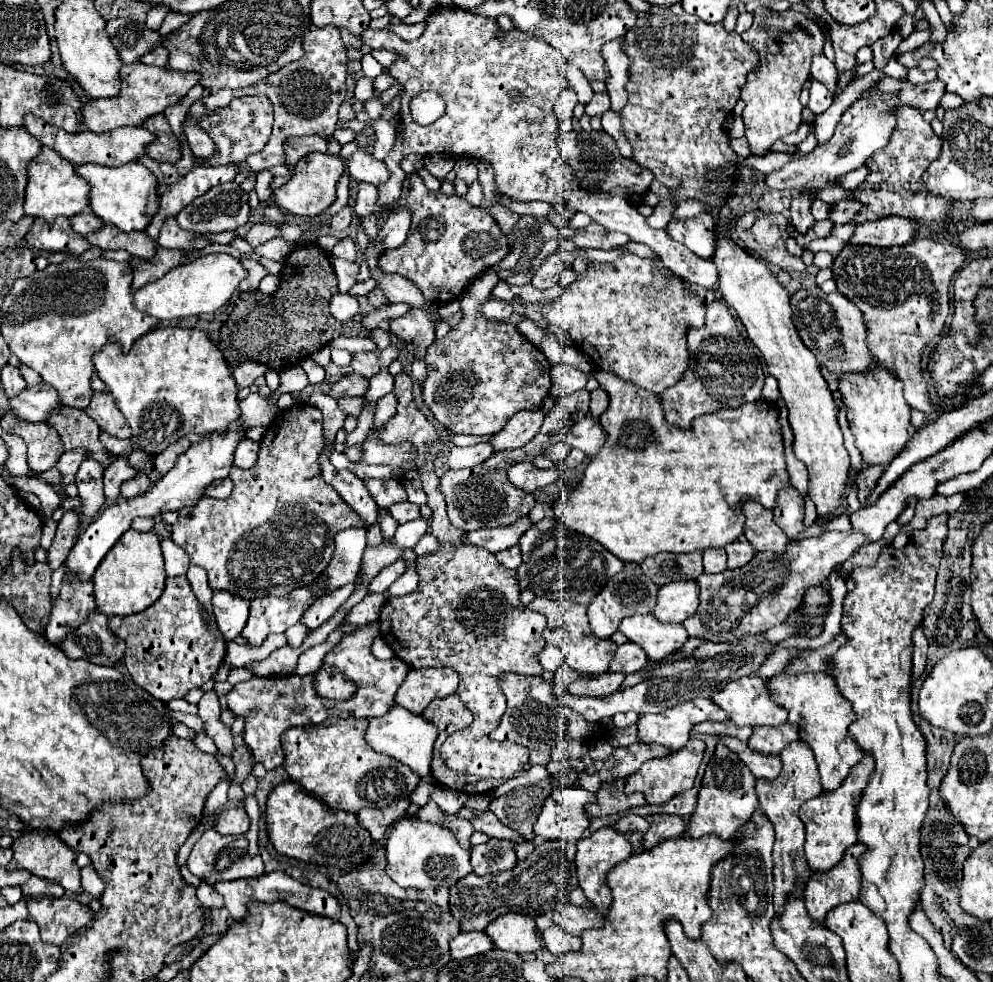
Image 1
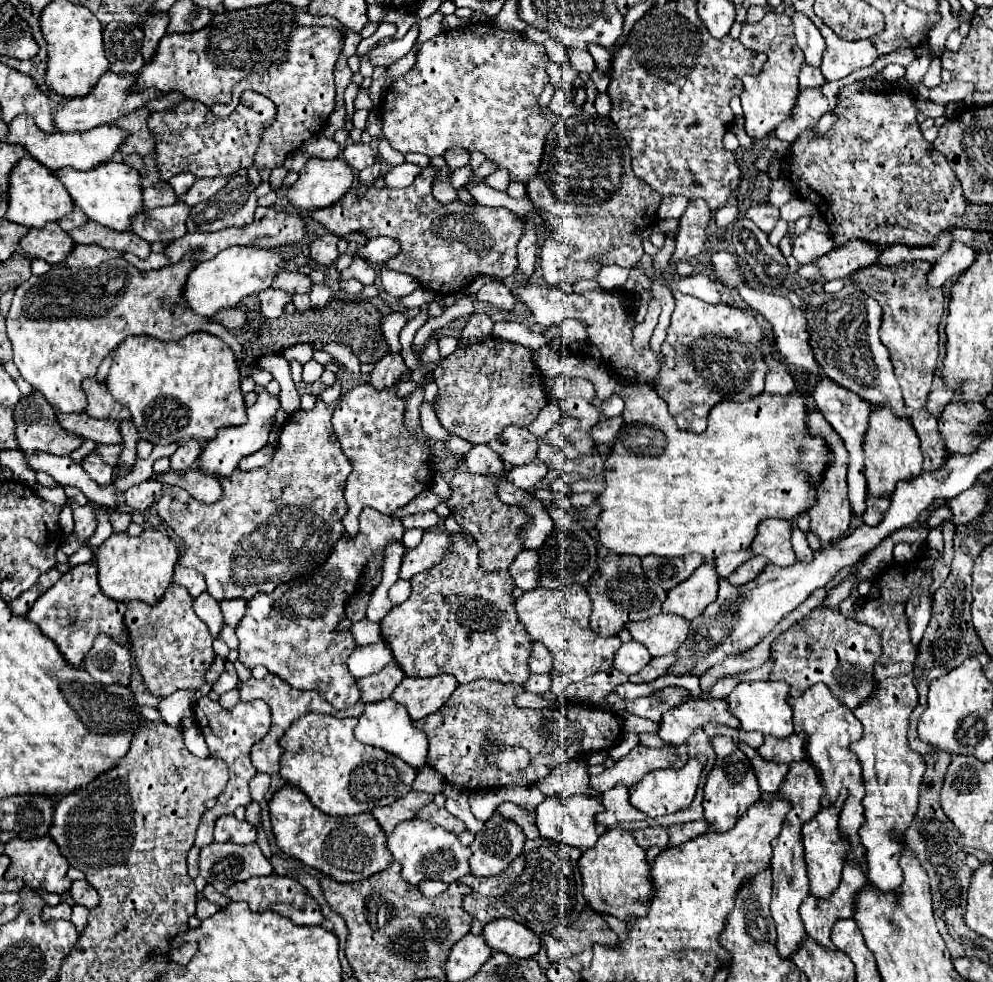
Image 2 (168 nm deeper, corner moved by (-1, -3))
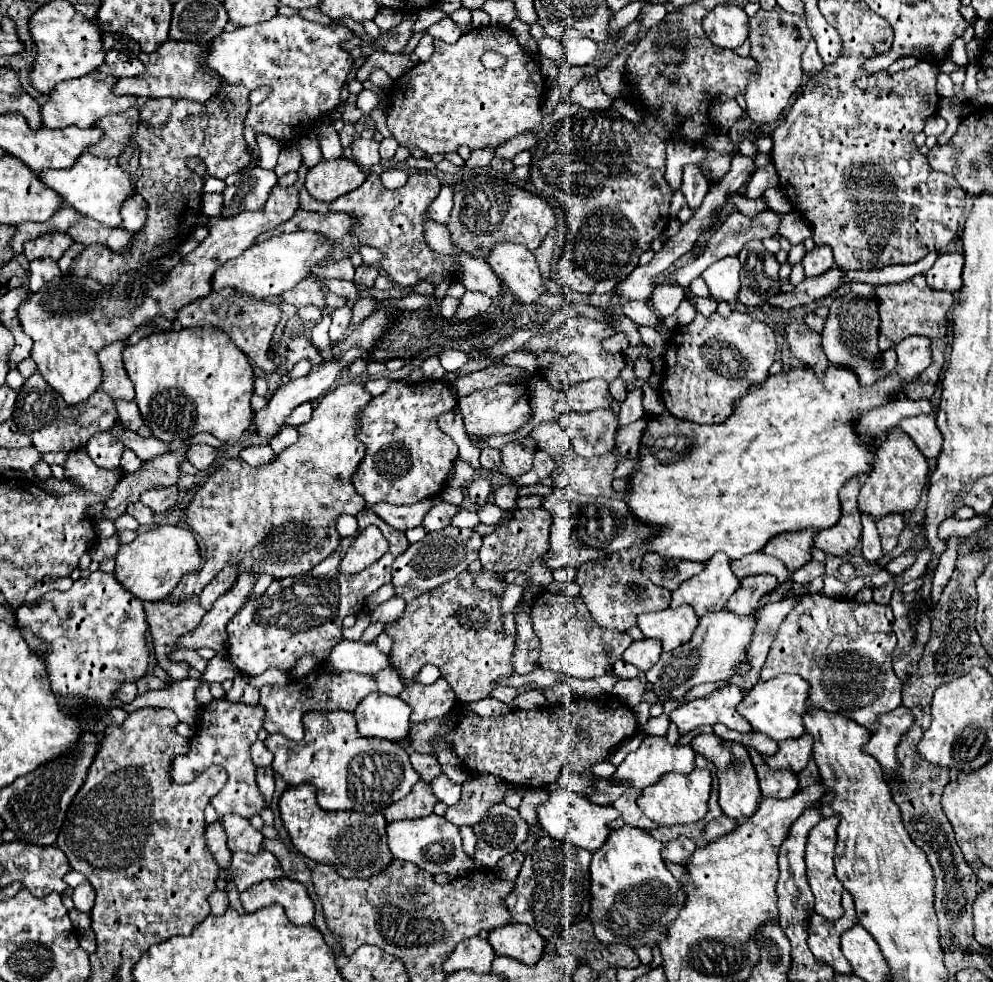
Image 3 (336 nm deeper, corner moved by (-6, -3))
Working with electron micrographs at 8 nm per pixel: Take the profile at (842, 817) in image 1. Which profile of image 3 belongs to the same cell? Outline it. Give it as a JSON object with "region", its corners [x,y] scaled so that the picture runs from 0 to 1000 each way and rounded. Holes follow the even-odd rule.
{"region":[[[839,830],[835,834],[827,834],[815,848],[813,854],[813,867],[811,867],[811,879],[813,879],[813,893],[817,907],[821,909],[821,930],[829,932],[833,938],[843,938],[849,932],[847,924],[847,911],[849,911],[849,901],[841,893],[841,883],[839,883],[839,873],[841,873],[841,858],[843,858],[843,844],[845,832]]]}

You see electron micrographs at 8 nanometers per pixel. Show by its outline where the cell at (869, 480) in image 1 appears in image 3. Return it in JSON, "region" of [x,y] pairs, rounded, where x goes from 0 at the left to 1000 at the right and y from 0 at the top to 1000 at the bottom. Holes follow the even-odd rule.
{"region":[[[893,524],[893,526],[883,531],[883,539],[885,539],[885,545],[887,545],[891,565],[895,565],[903,557],[905,543],[909,541],[909,537],[911,537],[909,524]]]}

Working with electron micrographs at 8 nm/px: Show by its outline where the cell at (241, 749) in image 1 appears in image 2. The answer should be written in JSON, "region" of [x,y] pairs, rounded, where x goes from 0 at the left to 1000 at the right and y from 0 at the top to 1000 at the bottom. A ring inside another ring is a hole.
{"region":[[[203,710],[203,712],[197,714],[195,732],[197,732],[197,738],[203,738],[201,744],[203,744],[205,753],[207,753],[207,757],[209,757],[211,769],[222,771],[224,775],[228,775],[230,783],[232,783],[232,795],[230,795],[228,803],[220,812],[213,826],[207,826],[203,830],[201,842],[197,846],[197,856],[195,858],[199,863],[205,863],[205,860],[216,856],[216,838],[218,838],[220,832],[234,830],[238,822],[250,820],[254,816],[252,805],[250,805],[250,795],[258,789],[258,783],[256,783],[256,779],[252,775],[252,761],[260,753],[264,753],[268,748],[268,744],[272,742],[272,720],[266,714],[252,714],[252,716],[242,714],[234,724],[228,724],[228,722],[224,722],[222,716],[213,714],[211,710]]]}

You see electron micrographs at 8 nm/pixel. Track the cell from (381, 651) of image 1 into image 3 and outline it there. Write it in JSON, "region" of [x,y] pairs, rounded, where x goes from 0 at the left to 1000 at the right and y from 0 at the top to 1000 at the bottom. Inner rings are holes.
{"region":[[[343,653],[333,661],[327,681],[333,685],[358,683],[358,685],[380,685],[382,681],[392,679],[390,667],[380,661],[380,657],[368,657],[364,653]]]}

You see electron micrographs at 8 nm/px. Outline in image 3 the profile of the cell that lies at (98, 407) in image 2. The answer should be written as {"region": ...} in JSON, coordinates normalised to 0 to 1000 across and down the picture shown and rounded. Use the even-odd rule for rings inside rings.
{"region":[[[116,347],[100,357],[100,368],[104,374],[104,390],[102,396],[108,398],[116,408],[128,406],[132,408],[136,404],[136,396],[132,392],[132,386],[126,380],[122,359],[126,355],[126,347]]]}

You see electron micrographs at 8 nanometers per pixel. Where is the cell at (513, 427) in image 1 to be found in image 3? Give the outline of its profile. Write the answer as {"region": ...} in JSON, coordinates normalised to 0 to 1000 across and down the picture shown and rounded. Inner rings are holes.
{"region":[[[521,451],[507,455],[505,457],[505,482],[515,488],[531,482],[531,478],[535,478],[537,474],[537,463],[539,463],[539,457],[533,457]]]}

